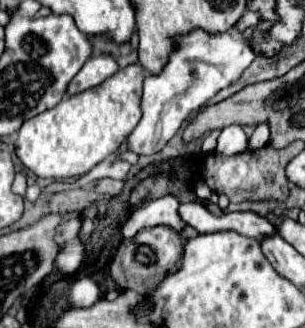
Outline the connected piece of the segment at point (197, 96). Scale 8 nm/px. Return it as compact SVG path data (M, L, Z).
M261 19L257 25L251 25L239 33L209 35L199 29L179 37L179 49L171 53L165 69L159 75L145 79L141 99L143 117L127 137L127 149L137 155L153 155L161 151L191 113L197 113L217 91L241 77L243 69L247 69L255 59L255 49L249 39L255 35L255 31L271 33L275 23L277 21L273 19Z

